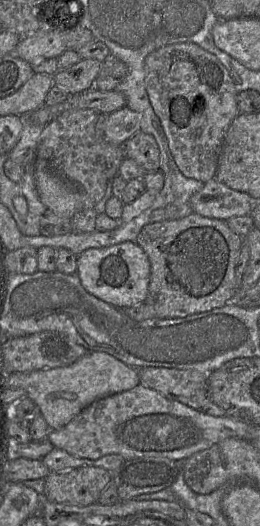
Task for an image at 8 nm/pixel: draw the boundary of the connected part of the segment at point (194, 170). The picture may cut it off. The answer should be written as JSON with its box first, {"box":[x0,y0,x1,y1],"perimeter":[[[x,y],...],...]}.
{"box":[145,42,239,183],"perimeter":[[[185,42],[166,45],[145,59],[145,84],[151,106],[158,116],[169,150],[181,173],[203,183],[215,179],[226,132],[239,114],[238,91],[215,55]]]}

